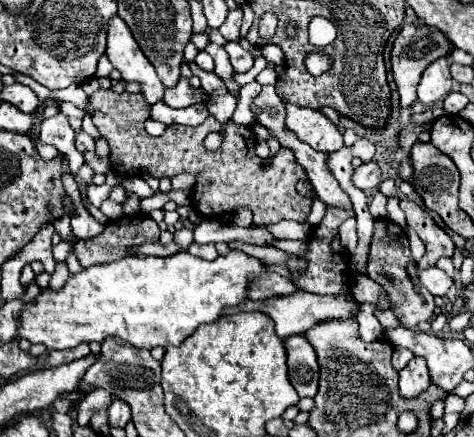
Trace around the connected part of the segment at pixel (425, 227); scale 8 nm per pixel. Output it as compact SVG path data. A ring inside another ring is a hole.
M401 201L401 209L407 217L407 227L419 235L419 239L425 243L425 249L427 249L423 259L417 261L419 271L433 267L439 261L439 257L453 257L455 245L451 237L433 221L429 211L421 209L413 201Z

